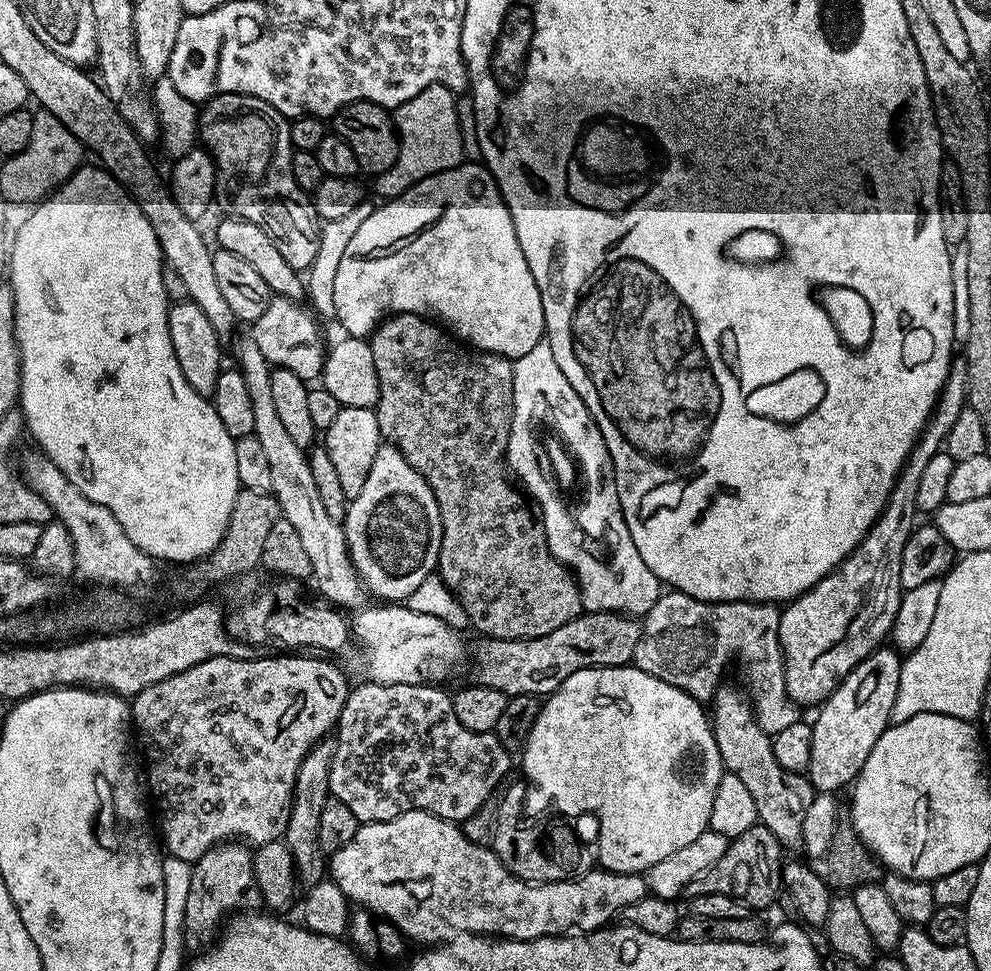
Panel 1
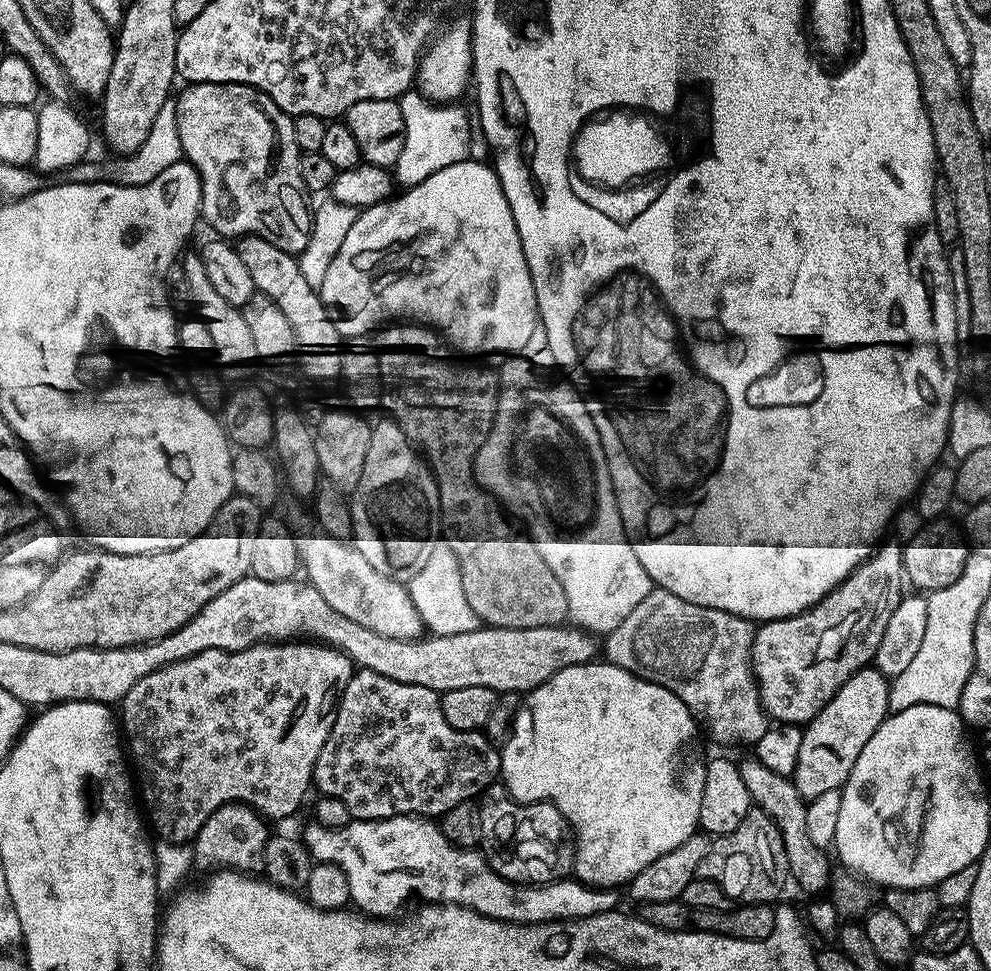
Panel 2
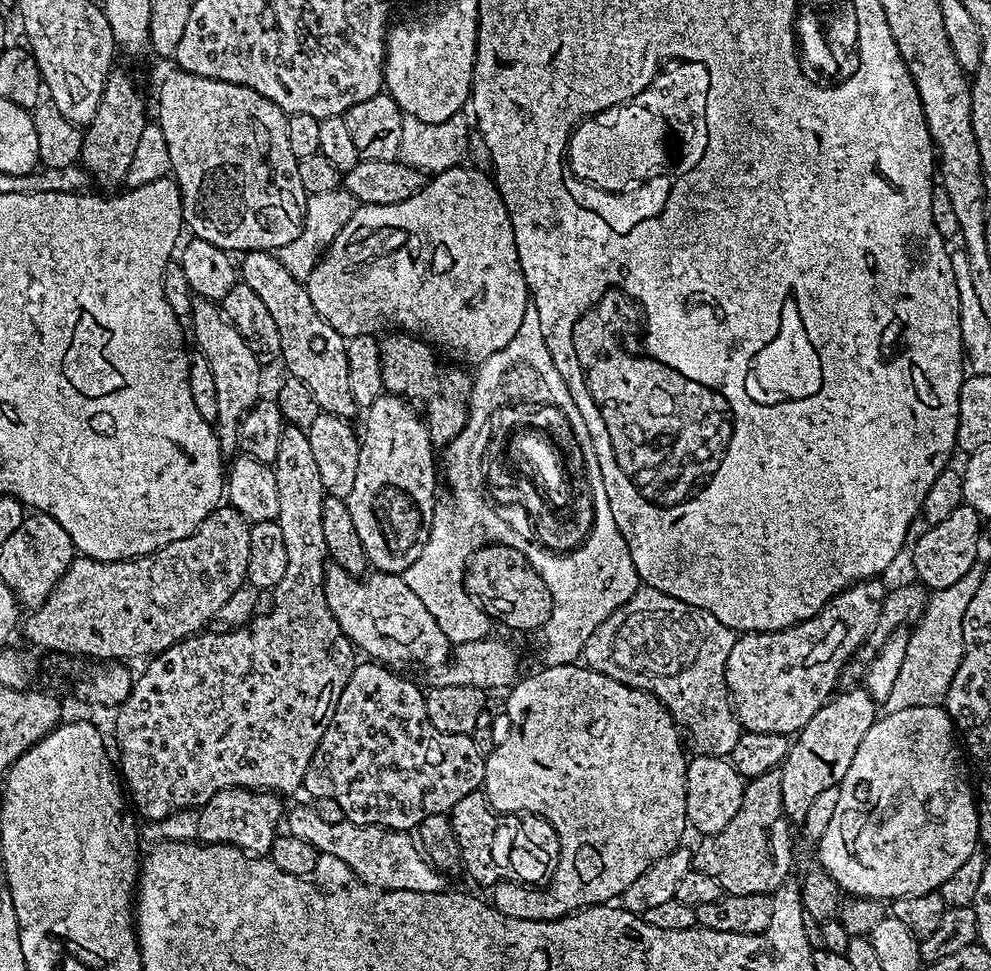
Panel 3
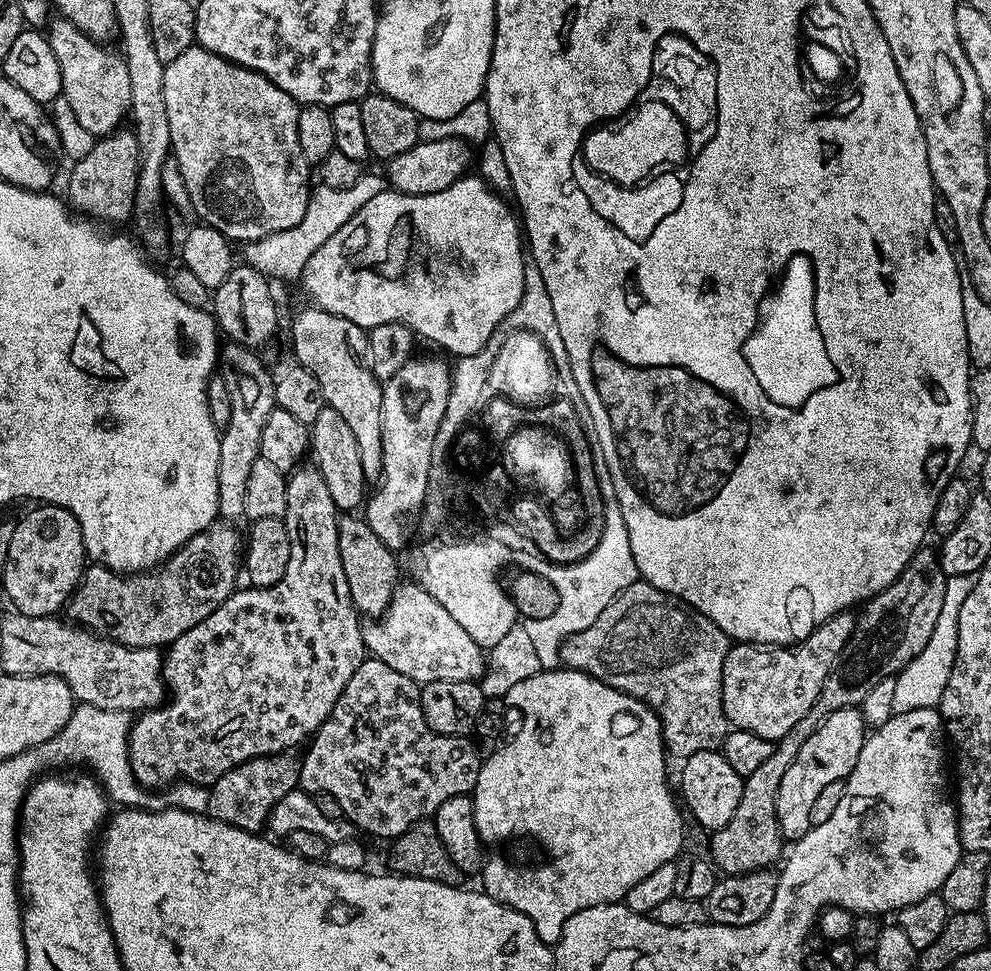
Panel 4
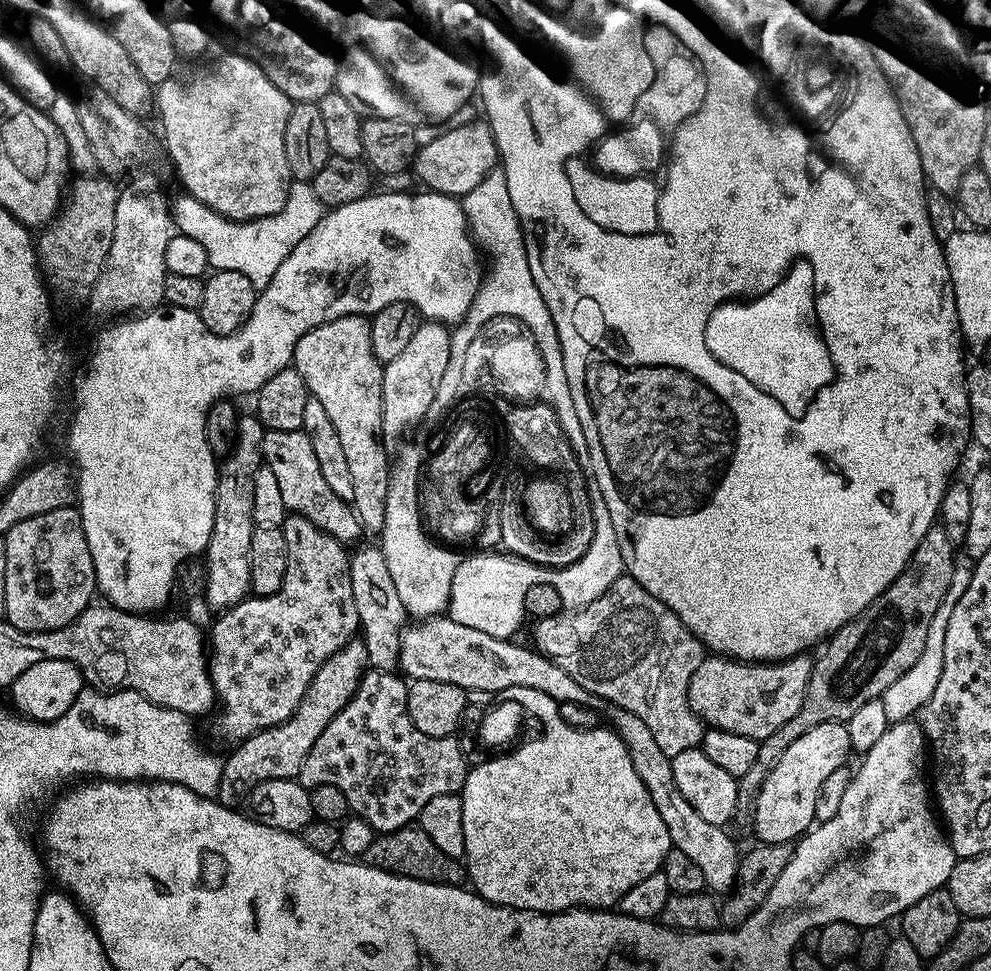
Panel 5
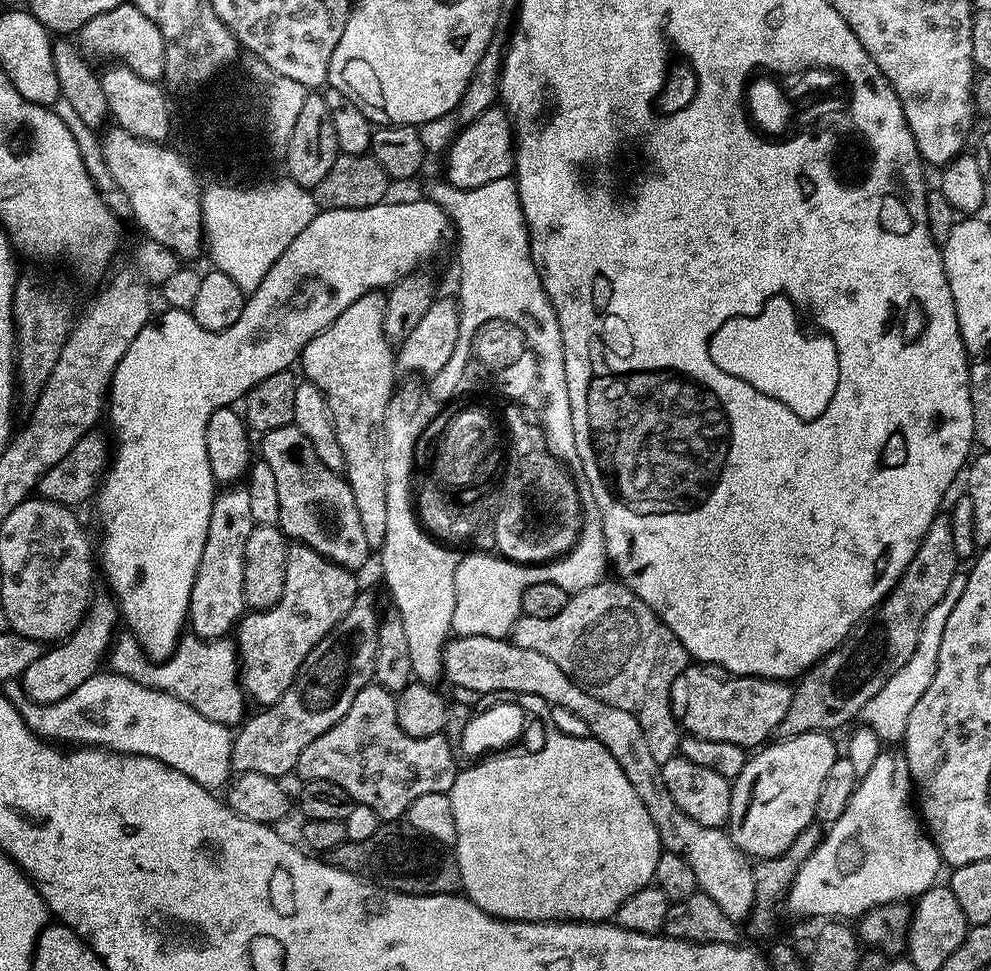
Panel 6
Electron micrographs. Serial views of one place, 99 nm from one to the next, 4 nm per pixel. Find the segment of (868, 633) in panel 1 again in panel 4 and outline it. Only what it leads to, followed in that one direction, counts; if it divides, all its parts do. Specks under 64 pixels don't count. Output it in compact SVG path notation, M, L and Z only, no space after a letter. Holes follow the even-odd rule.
M846 611L822 622L804 640L787 646L733 643L722 666L722 706L729 725L733 729L741 728L773 742L790 734L790 730L794 730L794 725L802 722L802 718L810 714L814 702L819 700L822 686L836 664L840 651L846 646L855 625L856 616L851 611Z

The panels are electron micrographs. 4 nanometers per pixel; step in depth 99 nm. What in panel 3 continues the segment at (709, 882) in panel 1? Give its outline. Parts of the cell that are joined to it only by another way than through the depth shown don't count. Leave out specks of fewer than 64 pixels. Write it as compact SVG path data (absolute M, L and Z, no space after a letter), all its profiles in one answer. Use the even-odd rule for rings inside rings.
M780 768L770 770L761 776L753 776L745 783L742 806L738 814L730 818L730 826L712 836L704 836L700 845L694 848L695 871L710 874L719 882L721 889L729 896L738 894L772 894L777 888L785 887L788 871L792 868L792 832L790 821L784 814L782 806L782 774Z

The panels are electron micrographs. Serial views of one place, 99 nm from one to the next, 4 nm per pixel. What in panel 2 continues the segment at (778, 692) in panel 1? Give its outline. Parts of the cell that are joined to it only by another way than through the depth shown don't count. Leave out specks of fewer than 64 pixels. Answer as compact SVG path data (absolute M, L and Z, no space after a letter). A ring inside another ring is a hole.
M653 587L653 589L652 589L652 592L651 592L651 593L650 593L650 594L646 594L646 598L642 598L642 602L638 602L638 606L634 606L634 610L630 610L630 618L626 618L626 622L622 622L622 623L621 623L621 624L619 624L619 625L618 625L618 627L616 627L616 628L615 628L615 629L614 629L614 631L613 631L613 632L610 632L610 633L607 633L607 636L606 636L606 640L608 640L608 656L607 656L607 659L608 659L608 660L609 660L609 661L611 661L611 663L613 663L613 664L616 664L616 665L618 665L618 666L619 666L619 668L625 668L625 669L626 669L626 670L627 670L627 671L628 671L628 672L633 672L633 673L634 673L634 674L635 674L635 675L636 675L636 676L640 676L640 677L642 677L642 678L643 678L643 679L644 679L644 680L649 680L649 681L650 681L650 682L654 682L654 683L655 683L655 684L657 684L657 685L658 685L658 686L662 686L662 687L663 687L663 688L665 688L665 689L666 689L666 690L670 690L670 691L671 691L671 692L672 692L672 693L674 693L674 694L675 694L675 696L677 696L677 697L678 697L678 698L682 698L682 702L683 702L683 703L684 703L684 705L685 705L685 706L686 706L686 707L688 707L688 708L689 708L689 709L690 709L690 710L691 710L691 711L692 711L692 712L693 712L693 714L694 714L694 715L695 715L695 717L696 717L696 719L697 719L697 721L700 721L700 722L702 722L702 724L703 724L703 727L704 727L704 724L705 724L705 726L706 726L706 727L708 727L708 732L709 732L709 734L710 734L710 735L712 735L712 736L713 736L713 738L714 738L714 739L716 739L716 740L721 740L721 742L722 742L722 743L724 743L724 744L732 744L732 743L734 743L734 742L735 742L735 740L748 740L748 742L755 742L755 741L756 741L756 740L757 740L757 739L758 739L758 738L762 738L762 734L766 734L766 730L767 730L767 729L768 729L768 727L770 727L770 720L769 720L769 717L768 717L768 716L767 716L767 715L766 715L766 711L765 711L765 708L764 708L764 705L763 705L763 704L762 704L762 703L761 703L761 689L760 689L760 688L759 688L759 687L758 687L758 683L757 683L757 677L756 677L756 676L755 676L755 675L754 675L754 667L753 667L753 663L752 663L752 640L753 640L753 639L755 639L755 637L756 637L756 628L755 628L755 627L754 627L754 624L753 624L753 621L751 621L751 620L743 620L743 619L742 619L742 617L740 617L740 616L735 616L735 615L734 615L734 614L730 614L730 613L729 613L729 612L723 612L723 611L722 611L722 610L714 610L714 609L713 609L713 608L710 608L710 609L708 609L708 608L707 608L707 607L706 607L706 606L696 606L696 604L695 604L695 603L694 603L694 602L686 602L686 601L685 601L685 600L683 600L683 599L682 599L682 598L678 598L678 594L670 594L670 593L669 593L669 592L667 592L667 591L666 591L666 590L665 590L665 588L658 588L658 587ZM704 616L708 616L708 620L709 620L709 622L710 622L710 623L712 623L712 624L732 624L732 628L715 628L715 626L714 626L714 625L712 625L712 624L708 624L708 620L707 620L707 618L706 618L706 617L704 617Z

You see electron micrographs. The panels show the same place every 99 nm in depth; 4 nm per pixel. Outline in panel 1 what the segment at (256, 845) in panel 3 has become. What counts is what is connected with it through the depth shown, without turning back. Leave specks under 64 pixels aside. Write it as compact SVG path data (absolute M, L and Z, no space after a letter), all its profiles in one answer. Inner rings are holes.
M243 843L218 844L206 854L202 854L202 858L195 860L190 874L190 890L187 891L184 924L185 949L203 949L213 939L214 933L221 927L225 917L243 909L240 907L250 903L252 896L254 900L255 882L252 852Z

